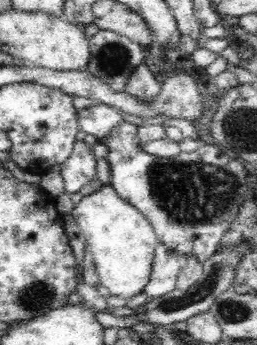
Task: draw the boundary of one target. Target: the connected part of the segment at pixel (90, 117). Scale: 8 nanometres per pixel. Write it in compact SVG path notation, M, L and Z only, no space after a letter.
M93 104L78 110L78 125L81 131L94 135L99 141L108 139L114 127L122 123L122 115L109 105Z

